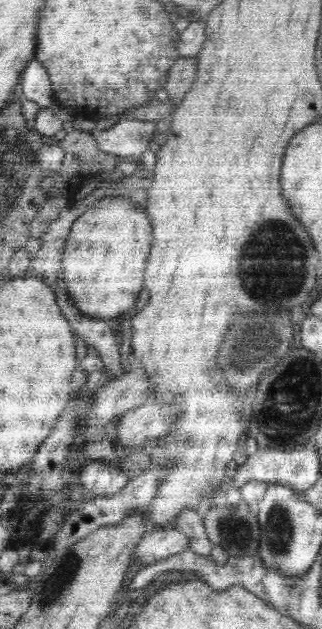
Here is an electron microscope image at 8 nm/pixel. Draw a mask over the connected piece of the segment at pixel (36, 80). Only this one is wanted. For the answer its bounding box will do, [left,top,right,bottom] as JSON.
[20,60,54,109]

